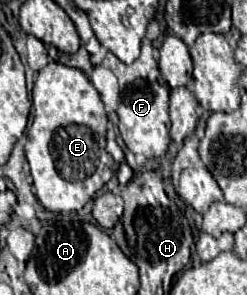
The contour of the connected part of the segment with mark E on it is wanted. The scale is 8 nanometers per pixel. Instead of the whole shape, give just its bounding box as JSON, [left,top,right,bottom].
[26,64,114,212]

